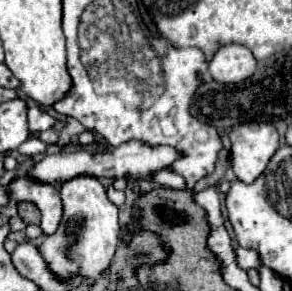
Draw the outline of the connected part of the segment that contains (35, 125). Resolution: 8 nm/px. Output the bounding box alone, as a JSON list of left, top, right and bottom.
[27,105,55,133]

